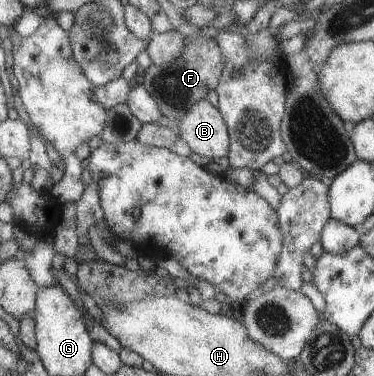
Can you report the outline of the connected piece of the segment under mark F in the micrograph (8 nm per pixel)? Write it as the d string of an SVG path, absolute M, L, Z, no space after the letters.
M194 30L192 33L184 34L184 47L178 57L174 57L164 67L150 65L148 69L144 69L142 77L150 77L146 85L150 91L148 95L154 99L160 115L168 120L180 121L190 111L190 107L205 99L210 91L215 91L221 75L222 63L224 59L214 38L211 38L207 32Z

